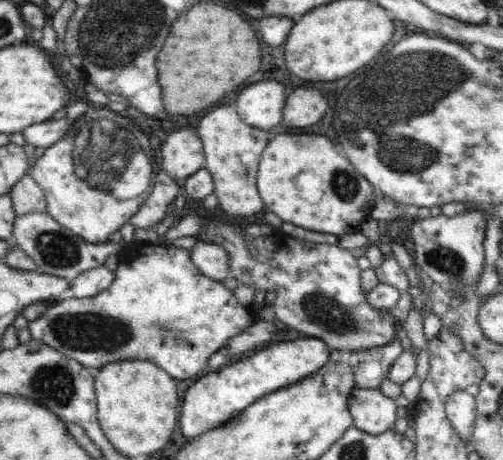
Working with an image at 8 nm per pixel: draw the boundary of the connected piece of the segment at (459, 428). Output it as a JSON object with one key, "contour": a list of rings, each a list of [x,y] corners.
{"contour":[[[465,389],[451,393],[446,400],[446,418],[465,443],[469,443],[472,426],[477,423],[476,408],[475,397]]]}

